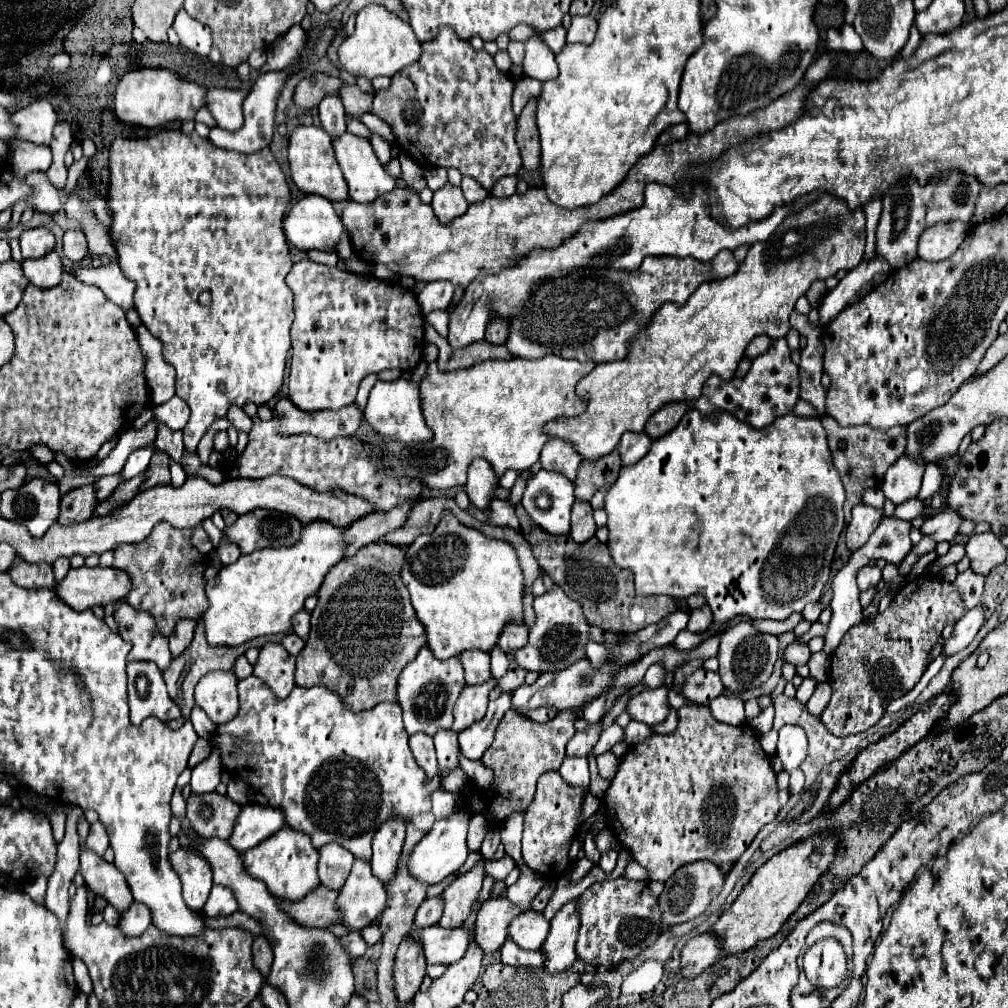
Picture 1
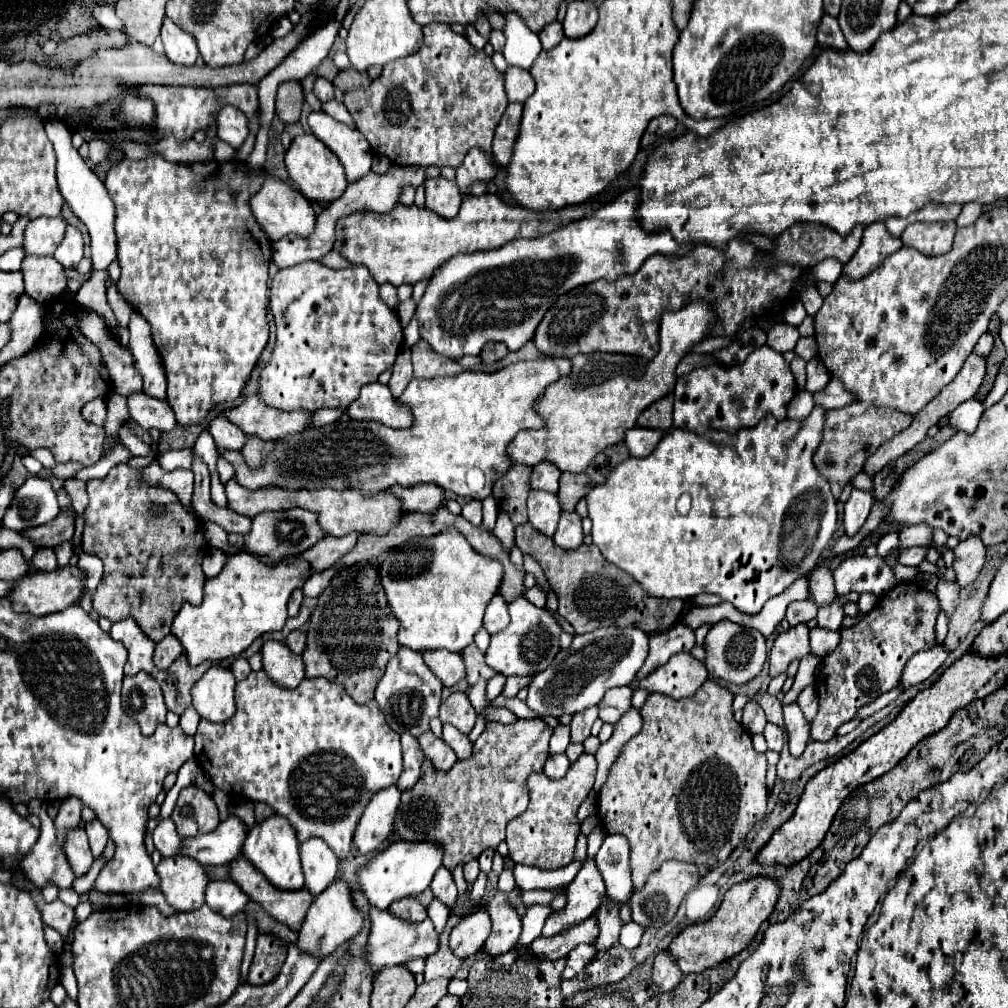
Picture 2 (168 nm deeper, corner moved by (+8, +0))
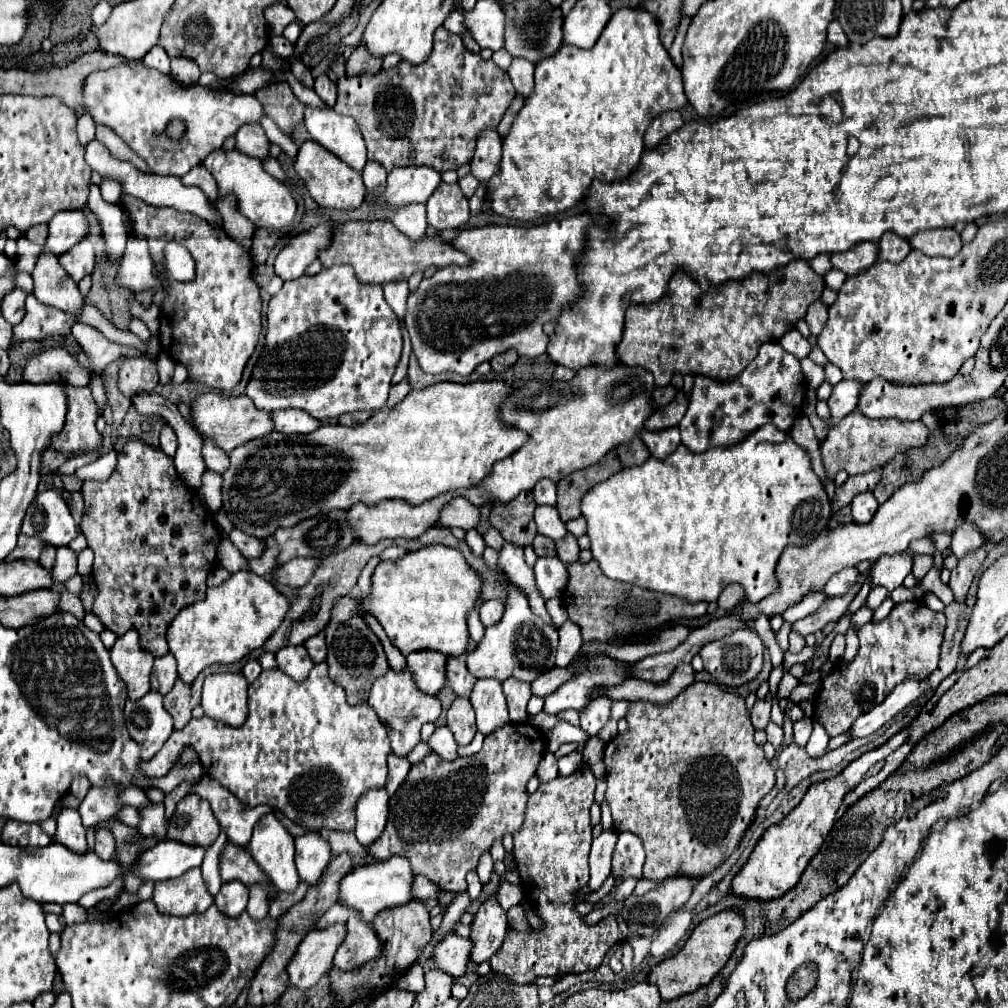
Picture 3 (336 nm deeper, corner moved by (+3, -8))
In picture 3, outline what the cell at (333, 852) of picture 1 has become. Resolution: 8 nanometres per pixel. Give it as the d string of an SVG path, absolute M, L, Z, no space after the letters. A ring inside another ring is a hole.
M303 834L295 838L295 866L299 878L305 880L309 886L317 884L329 860L331 860L329 842L323 840L319 834Z

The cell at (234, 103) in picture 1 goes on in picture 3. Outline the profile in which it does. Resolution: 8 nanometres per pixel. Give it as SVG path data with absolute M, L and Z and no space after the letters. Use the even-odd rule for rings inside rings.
M245 124L237 130L235 134L237 138L237 150L249 154L249 156L255 156L259 160L265 160L269 156L269 138L267 134L263 132L261 124Z

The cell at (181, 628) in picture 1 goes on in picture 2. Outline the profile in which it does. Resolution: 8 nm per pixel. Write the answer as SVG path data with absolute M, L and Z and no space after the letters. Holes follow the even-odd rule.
M174 634L164 636L164 640L160 640L156 644L156 652L154 652L154 664L156 664L156 668L158 670L168 668L182 652L184 652L184 648L182 648L180 640Z

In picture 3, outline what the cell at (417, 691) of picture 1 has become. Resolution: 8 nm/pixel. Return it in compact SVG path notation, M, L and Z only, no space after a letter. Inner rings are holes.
M405 668L403 672L393 672L389 670L385 676L377 678L367 704L375 710L379 720L385 724L389 740L391 740L391 752L395 756L407 756L413 746L419 744L419 730L427 722L435 722L441 714L441 702L435 696L423 694L415 684L413 678L409 676L409 670Z

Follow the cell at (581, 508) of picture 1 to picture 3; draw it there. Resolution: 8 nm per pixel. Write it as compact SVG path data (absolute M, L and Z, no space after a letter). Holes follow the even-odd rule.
M567 534L565 538L555 542L557 546L557 558L567 566L571 562L579 560L579 546L577 546L577 538L573 534Z

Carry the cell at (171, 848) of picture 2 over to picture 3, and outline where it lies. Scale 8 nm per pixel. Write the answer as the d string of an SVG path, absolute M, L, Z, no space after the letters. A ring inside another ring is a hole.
M147 804L137 808L141 822L137 824L137 830L141 836L145 838L153 838L157 836L159 840L165 840L165 832L167 832L167 818L165 818L165 810L163 804Z

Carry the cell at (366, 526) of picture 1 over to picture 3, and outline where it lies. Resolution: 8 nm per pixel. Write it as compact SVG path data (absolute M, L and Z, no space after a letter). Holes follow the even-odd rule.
M293 558L293 560L277 566L271 582L291 586L291 588L301 588L309 582L315 568L317 568L317 560L313 560L313 558Z

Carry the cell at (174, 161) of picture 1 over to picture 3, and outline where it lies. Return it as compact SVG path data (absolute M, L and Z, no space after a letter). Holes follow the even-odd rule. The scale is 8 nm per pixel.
M123 196L121 202L131 216L133 238L145 238L149 242L155 268L159 268L161 264L161 252L167 242L177 242L187 246L197 264L197 278L193 282L167 286L169 298L161 306L161 334L159 334L163 352L167 352L175 362L181 362L189 368L191 382L229 392L233 386L239 384L243 368L249 356L253 354L257 338L261 334L261 296L259 296L259 286L253 280L253 262L249 252L237 240L229 238L223 232L223 228L213 228L211 224L189 212L179 212L173 208L157 208L143 204L141 200L129 202L127 196Z

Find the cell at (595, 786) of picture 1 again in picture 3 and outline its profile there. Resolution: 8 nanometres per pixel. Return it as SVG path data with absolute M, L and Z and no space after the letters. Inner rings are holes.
M573 752L569 756L559 758L559 776L571 776L583 764L581 752Z

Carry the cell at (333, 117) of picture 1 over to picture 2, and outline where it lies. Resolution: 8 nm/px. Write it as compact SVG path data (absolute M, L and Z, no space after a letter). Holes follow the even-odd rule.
M316 78L314 82L314 94L320 102L328 102L334 98L334 86L326 78Z

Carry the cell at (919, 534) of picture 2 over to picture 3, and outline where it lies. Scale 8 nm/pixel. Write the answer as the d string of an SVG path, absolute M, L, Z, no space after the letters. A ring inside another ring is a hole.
M907 552L877 560L871 568L871 588L885 586L891 592L901 586L905 576L911 572L911 560L913 558Z

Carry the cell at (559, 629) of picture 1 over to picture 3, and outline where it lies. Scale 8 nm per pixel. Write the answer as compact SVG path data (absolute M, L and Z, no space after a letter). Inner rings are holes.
M509 584L503 618L493 626L485 626L481 642L473 652L467 654L467 668L475 678L497 678L503 682L511 676L517 676L517 680L533 682L537 676L555 666L557 644L557 630L535 616L521 590L515 584Z

